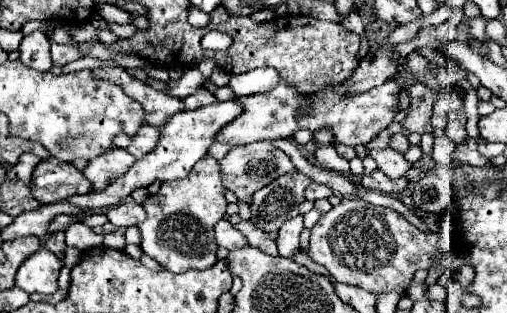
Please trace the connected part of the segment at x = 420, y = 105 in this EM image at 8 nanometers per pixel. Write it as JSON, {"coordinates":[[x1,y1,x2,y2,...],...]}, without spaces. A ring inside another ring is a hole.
{"coordinates":[[414,82,408,88,408,92,412,98,412,104,410,104,410,112,402,120,402,128,406,130,406,134,410,134,410,132,416,132,416,134,432,132,432,126,430,126,432,106,440,98,440,94,430,90,430,88,424,88,420,82]]}

